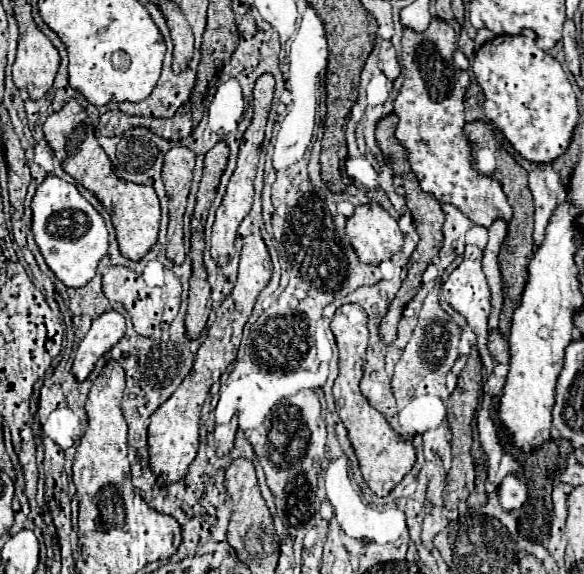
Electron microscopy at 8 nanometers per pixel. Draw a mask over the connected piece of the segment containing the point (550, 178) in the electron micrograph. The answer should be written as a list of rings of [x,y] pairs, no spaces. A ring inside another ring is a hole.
[[[540,165],[534,171],[530,171],[530,191],[534,197],[534,247],[540,245],[544,239],[544,229],[548,225],[548,219],[554,211],[554,207],[562,201],[562,187],[560,187],[560,175],[550,165]]]

